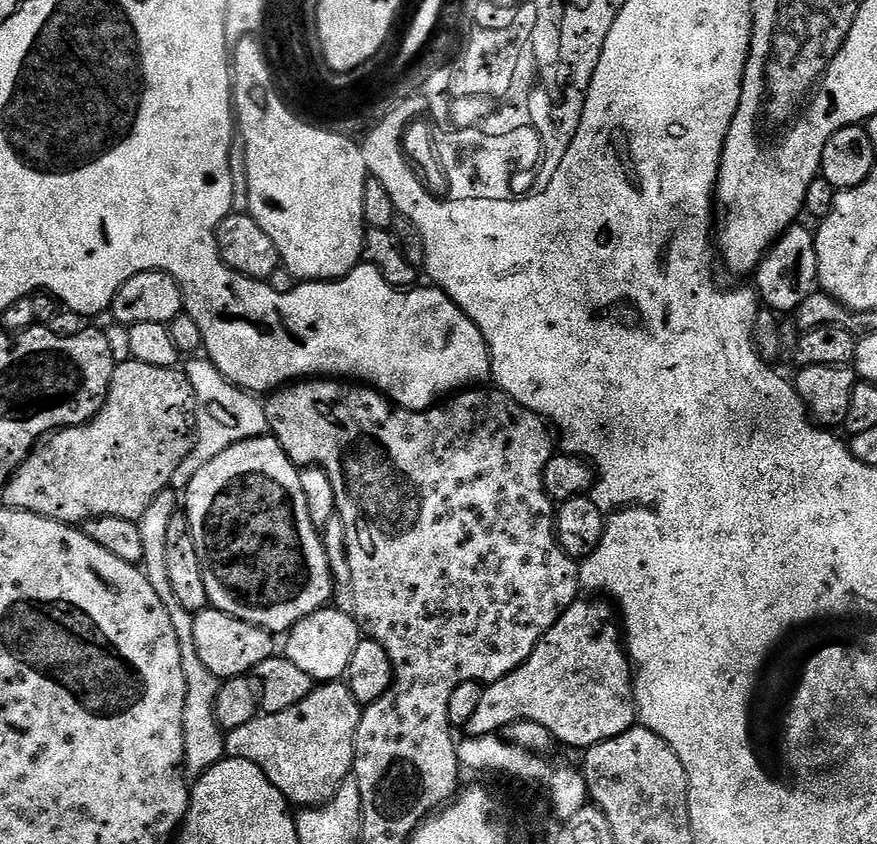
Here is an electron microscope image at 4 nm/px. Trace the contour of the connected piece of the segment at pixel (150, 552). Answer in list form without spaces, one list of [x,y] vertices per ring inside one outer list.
[[[172,488],[162,491],[151,502],[149,509],[136,523],[140,530],[144,577],[154,586],[154,594],[162,598],[162,606],[170,614],[170,622],[174,622],[174,634],[178,634],[178,650],[182,650],[182,674],[186,674],[186,710],[182,710],[182,734],[184,735],[184,770],[189,777],[199,778],[203,772],[210,770],[218,761],[225,759],[225,729],[220,727],[214,714],[214,702],[218,698],[218,690],[222,681],[210,670],[206,670],[206,662],[198,654],[198,646],[194,646],[193,613],[182,610],[174,589],[170,587],[170,578],[166,571],[166,537],[167,527],[174,514],[180,510],[179,493]]]

